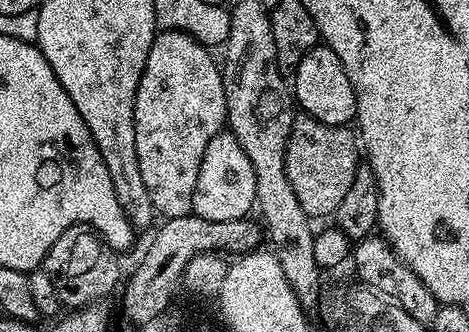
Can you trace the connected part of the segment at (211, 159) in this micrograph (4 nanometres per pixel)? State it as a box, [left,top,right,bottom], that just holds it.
[192,130,256,222]

